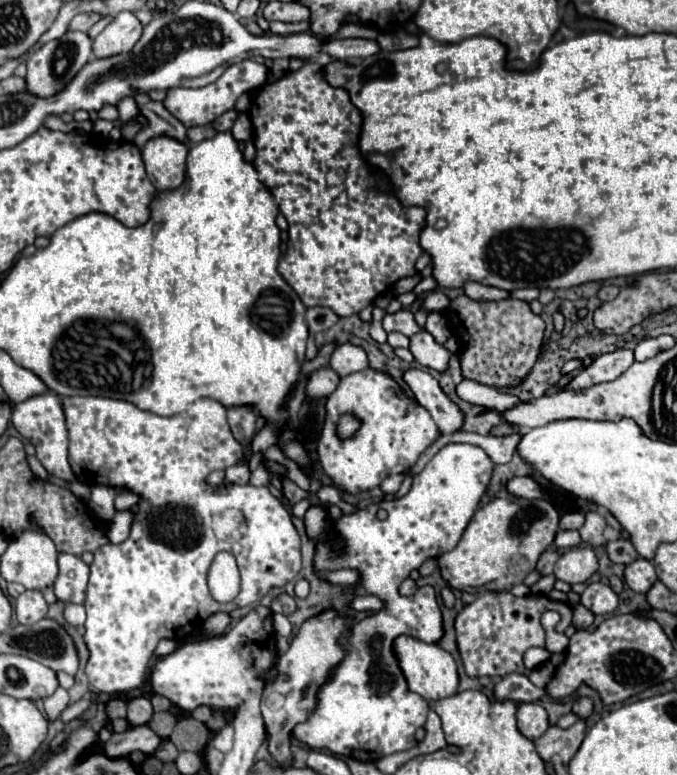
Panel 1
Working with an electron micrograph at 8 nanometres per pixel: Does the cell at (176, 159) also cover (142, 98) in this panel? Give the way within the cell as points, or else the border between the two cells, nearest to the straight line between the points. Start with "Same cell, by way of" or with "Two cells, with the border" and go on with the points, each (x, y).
Two cells, with the border (139, 148), (142, 148), (148, 139), (160, 135), (169, 135), (181, 142), (188, 141)

